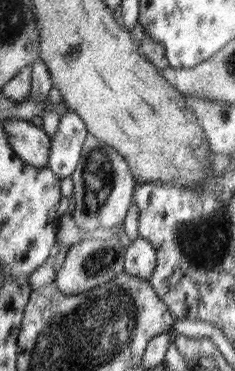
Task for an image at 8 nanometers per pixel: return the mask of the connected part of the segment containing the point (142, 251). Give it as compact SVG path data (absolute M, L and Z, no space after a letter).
M138 236L129 246L125 246L123 273L149 280L157 263L156 248L148 240Z

